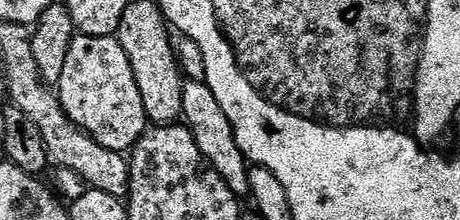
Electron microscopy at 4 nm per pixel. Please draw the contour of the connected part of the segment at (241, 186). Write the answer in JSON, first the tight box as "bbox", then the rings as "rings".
{"bbox":[182,80,249,198],"rings":[[[188,80],[183,83],[182,96],[182,120],[196,140],[202,157],[213,167],[214,170],[232,190],[234,196],[244,198],[249,195],[248,186],[248,161],[243,152],[236,146],[235,134],[228,122],[227,114],[216,101],[216,96],[205,81]]]}

